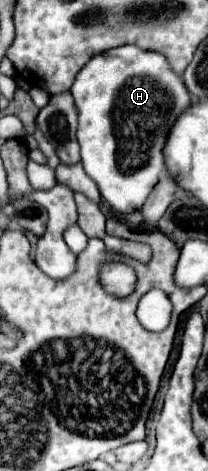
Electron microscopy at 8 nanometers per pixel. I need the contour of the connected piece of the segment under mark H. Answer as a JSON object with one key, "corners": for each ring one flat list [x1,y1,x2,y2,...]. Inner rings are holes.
{"corners":[[130,44,92,56,78,72,70,92,80,112,78,136,82,164,114,212,128,214,142,208,162,168,166,168,162,150,168,132,190,106,190,92,186,86,182,90,182,84,182,76,170,68,160,52,140,50]]}

